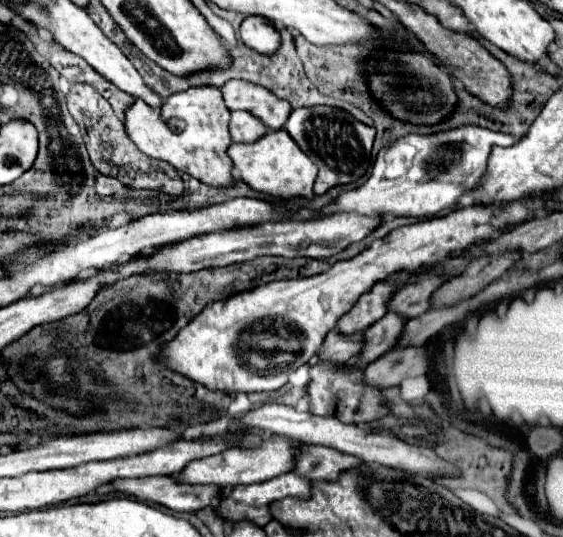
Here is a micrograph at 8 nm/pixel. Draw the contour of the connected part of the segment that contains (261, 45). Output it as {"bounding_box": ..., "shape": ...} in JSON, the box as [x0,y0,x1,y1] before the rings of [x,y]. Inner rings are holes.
{"bounding_box":[239,19,281,55],"shape":[[[245,19],[239,37],[249,49],[261,55],[273,55],[281,45],[279,31],[267,19]]]}

